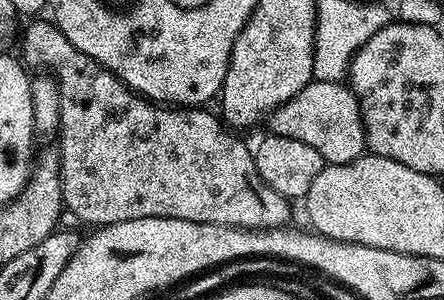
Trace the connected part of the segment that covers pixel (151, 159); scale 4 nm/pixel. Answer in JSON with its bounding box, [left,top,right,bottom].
[19,19,290,228]

